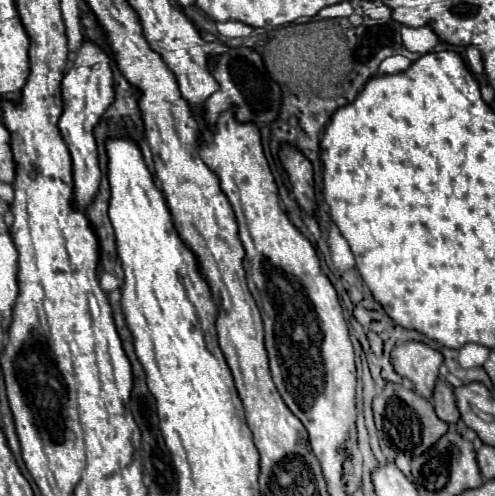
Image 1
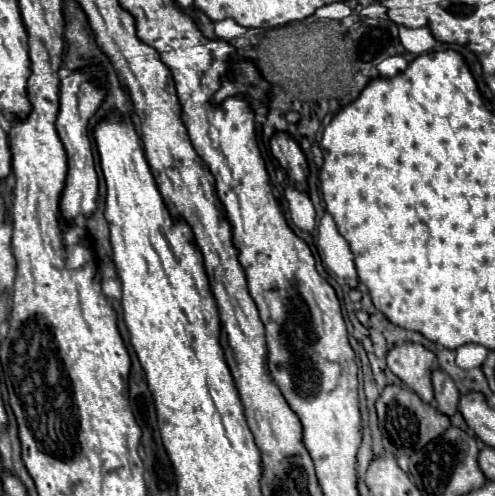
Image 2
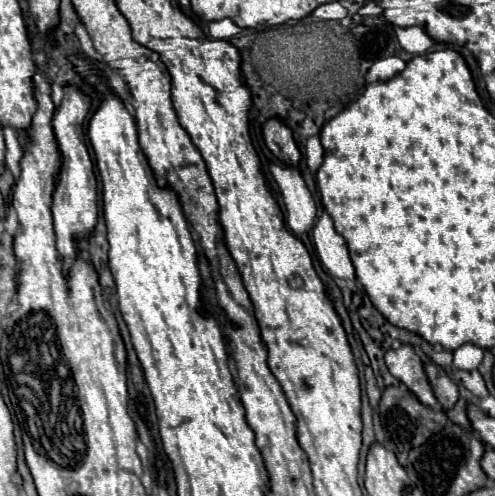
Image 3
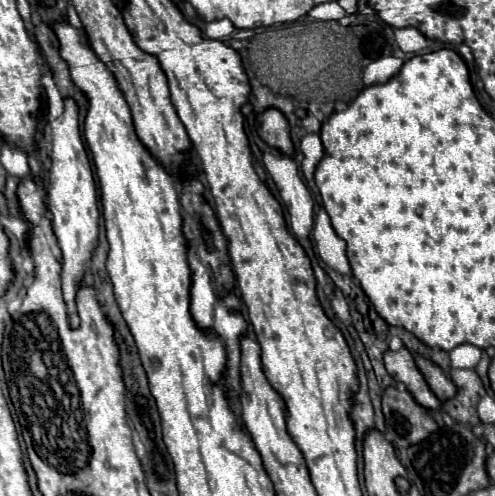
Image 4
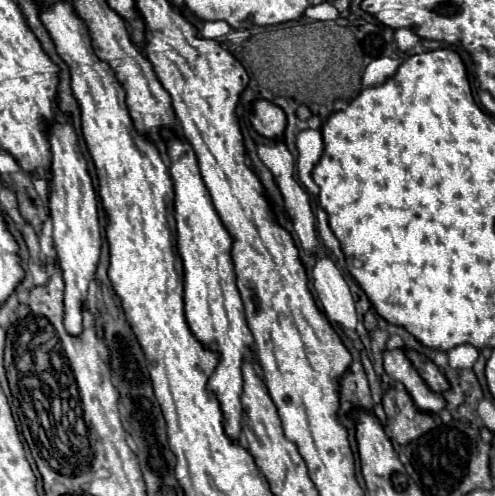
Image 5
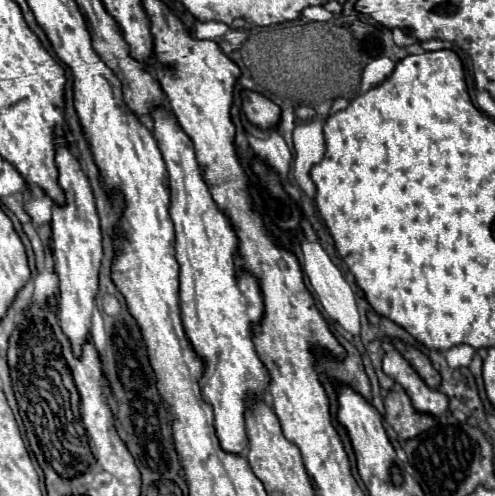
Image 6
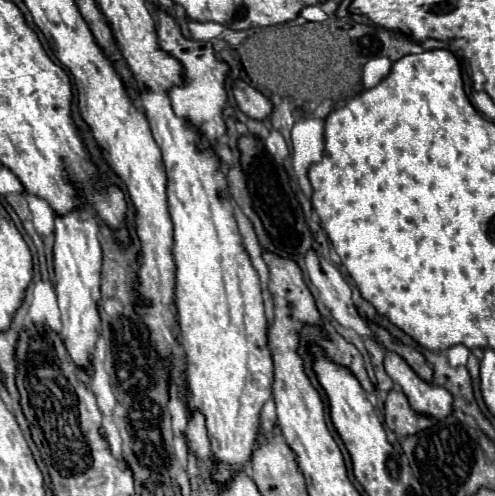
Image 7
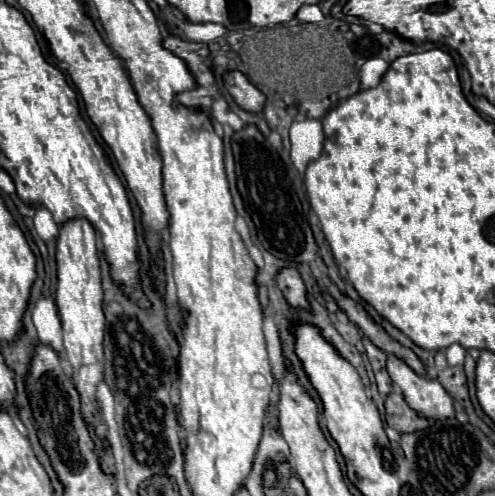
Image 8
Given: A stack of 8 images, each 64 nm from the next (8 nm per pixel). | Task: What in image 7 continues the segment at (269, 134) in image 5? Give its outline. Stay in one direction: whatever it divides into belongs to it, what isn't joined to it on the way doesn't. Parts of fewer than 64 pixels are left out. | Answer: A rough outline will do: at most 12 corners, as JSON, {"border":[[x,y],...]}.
{"border":[[244,80],[232,92],[238,108],[254,120],[270,116],[272,102]]}

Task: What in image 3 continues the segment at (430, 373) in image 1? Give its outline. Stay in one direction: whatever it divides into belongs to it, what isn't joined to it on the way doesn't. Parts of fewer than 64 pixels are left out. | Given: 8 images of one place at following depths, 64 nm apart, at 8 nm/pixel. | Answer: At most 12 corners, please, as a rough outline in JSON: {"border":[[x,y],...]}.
{"border":[[402,344],[386,352],[394,378],[426,406],[436,406],[434,392],[414,348]]}

